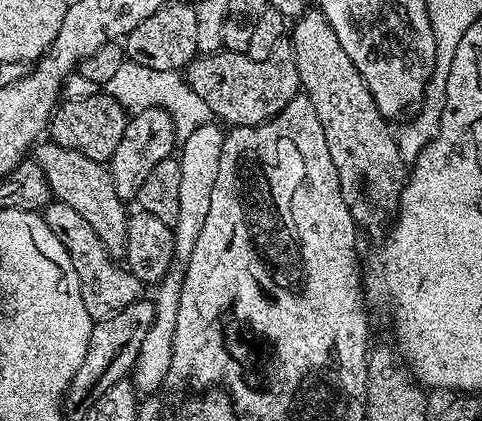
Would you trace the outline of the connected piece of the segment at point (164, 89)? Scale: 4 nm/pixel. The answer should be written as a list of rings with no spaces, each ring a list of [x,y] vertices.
[[[126,60],[111,75],[111,80],[105,82],[103,90],[115,100],[119,100],[119,104],[129,112],[156,106],[167,111],[171,116],[174,128],[177,129],[177,137],[181,140],[191,136],[191,132],[195,132],[195,128],[206,125],[211,118],[207,104],[203,104],[203,100],[199,100],[199,96],[191,89],[188,81],[175,70],[143,68],[139,64]]]

